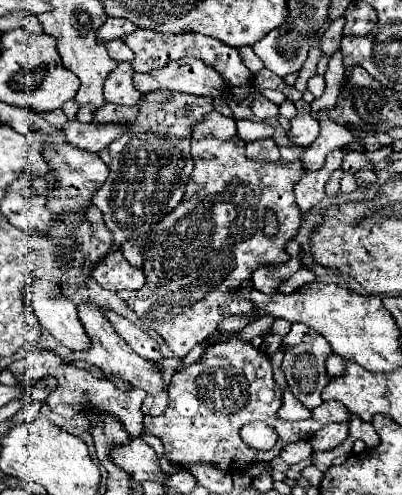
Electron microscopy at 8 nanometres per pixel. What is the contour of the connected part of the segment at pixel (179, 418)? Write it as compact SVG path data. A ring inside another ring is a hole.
M237 336L221 338L209 346L195 364L177 370L167 392L169 404L165 412L157 418L145 418L145 428L163 442L167 458L179 466L205 462L237 474L239 466L247 466L253 460L269 462L279 454L281 446L297 440L309 440L309 436L323 426L321 416L305 422L285 422L277 418L283 390L273 380L271 362L265 354L253 348L251 342ZM259 418L277 430L279 440L271 452L255 450L239 436L239 430L247 420Z

